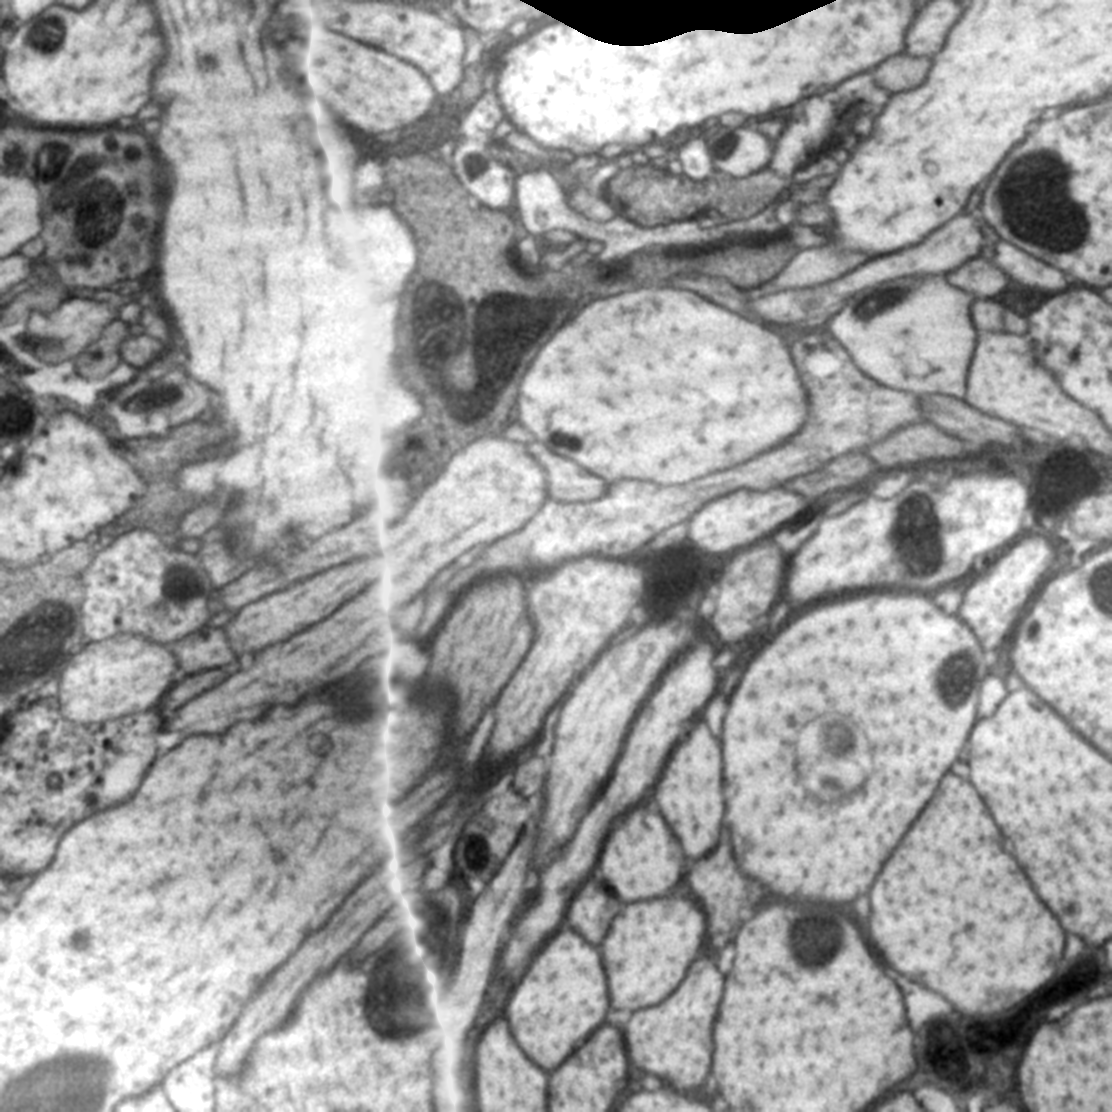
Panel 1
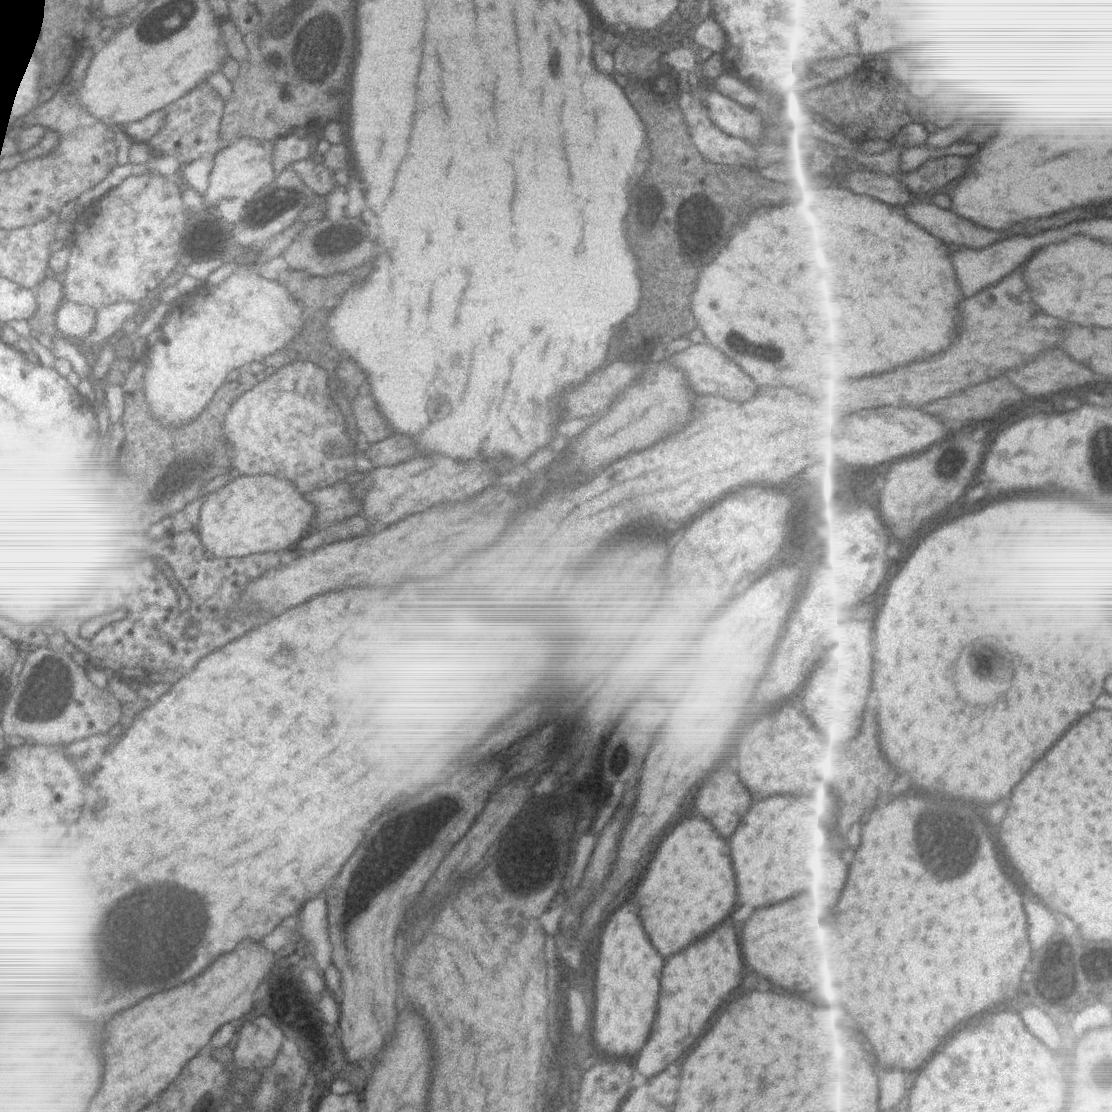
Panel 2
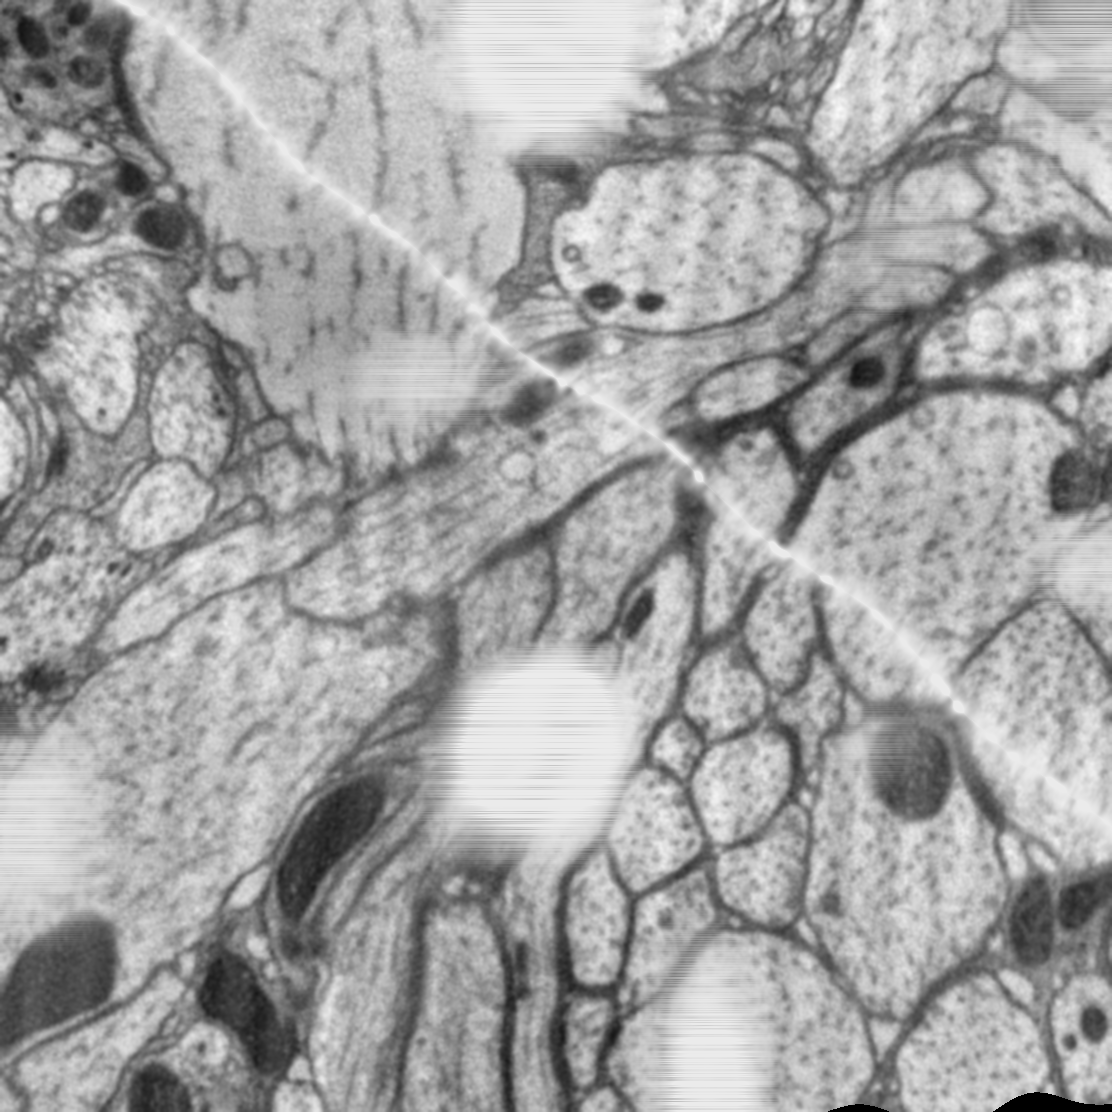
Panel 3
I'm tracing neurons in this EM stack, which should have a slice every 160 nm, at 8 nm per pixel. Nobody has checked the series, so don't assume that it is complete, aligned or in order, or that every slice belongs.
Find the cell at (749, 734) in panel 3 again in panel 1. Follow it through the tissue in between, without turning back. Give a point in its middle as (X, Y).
(649, 948)

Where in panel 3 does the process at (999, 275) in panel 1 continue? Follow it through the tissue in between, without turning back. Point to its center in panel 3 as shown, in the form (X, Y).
(985, 95)

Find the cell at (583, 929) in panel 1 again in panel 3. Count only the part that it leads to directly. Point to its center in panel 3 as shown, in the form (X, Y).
(677, 746)

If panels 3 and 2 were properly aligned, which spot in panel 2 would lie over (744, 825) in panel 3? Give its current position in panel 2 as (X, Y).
(787, 871)

